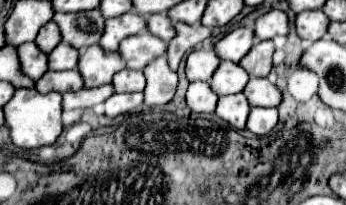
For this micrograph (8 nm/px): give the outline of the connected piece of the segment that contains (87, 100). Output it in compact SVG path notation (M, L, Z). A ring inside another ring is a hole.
M108 83L104 87L94 87L94 89L80 89L80 91L72 91L72 93L64 93L64 101L62 107L64 109L86 109L86 107L94 107L102 101L106 101L110 95L114 93L114 87Z

